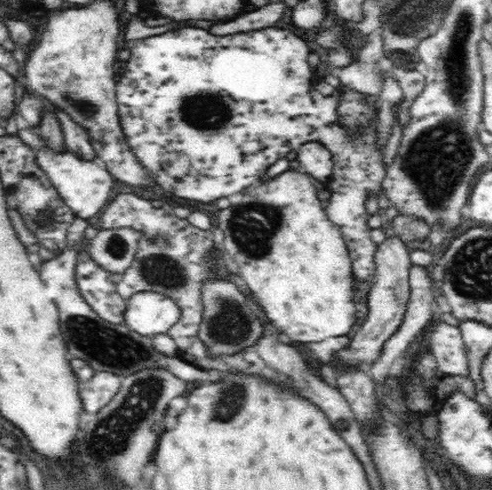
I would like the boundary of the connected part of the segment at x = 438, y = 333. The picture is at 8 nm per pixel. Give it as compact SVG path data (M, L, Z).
M438 323L428 336L428 348L440 372L452 377L473 378L459 326Z

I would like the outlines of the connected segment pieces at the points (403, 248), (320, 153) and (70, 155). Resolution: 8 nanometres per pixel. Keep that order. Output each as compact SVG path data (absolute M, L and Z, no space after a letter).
M391 235L386 237L373 253L375 272L374 286L372 292L369 292L370 314L364 322L364 326L358 330L354 336L352 344L348 350L340 352L342 362L348 364L360 364L360 362L372 362L378 356L378 350L384 347L386 340L397 332L398 326L402 324L407 310L409 299L409 270L412 262L410 261L409 245L402 241L400 235Z
M310 141L302 144L297 150L297 159L304 172L320 183L330 180L334 172L334 161L330 151L320 141Z
M36 126L22 128L17 134L20 135L22 141L35 150L38 165L44 169L52 185L72 209L75 216L92 222L92 218L96 217L101 208L111 199L109 194L112 192L112 186L116 182L112 175L106 172L107 169L102 168L102 163L98 164L94 160L86 160L72 152L68 147L62 147L59 151L58 149L52 149L48 145L48 141L40 135Z

